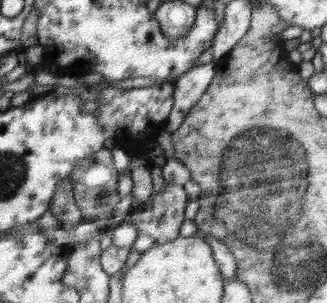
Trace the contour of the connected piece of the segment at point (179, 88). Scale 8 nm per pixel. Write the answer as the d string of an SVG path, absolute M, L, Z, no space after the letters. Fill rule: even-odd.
M213 59L207 64L192 68L173 82L176 88L173 110L167 118L169 126L166 129L169 134L172 135L181 126L185 116L190 114L191 108L194 108L203 94L207 92L207 86L211 84L217 72L217 63Z

